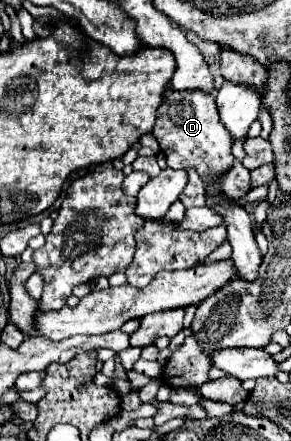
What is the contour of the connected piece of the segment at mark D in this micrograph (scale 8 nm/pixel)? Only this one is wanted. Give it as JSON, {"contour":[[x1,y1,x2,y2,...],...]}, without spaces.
{"contour":[[173,91,171,95,167,95,159,107,153,135,159,141,159,147,167,159,167,167,195,169,201,175,203,183,217,185,219,179,233,167,233,141,225,125,219,121,215,99,211,95,195,91]]}

